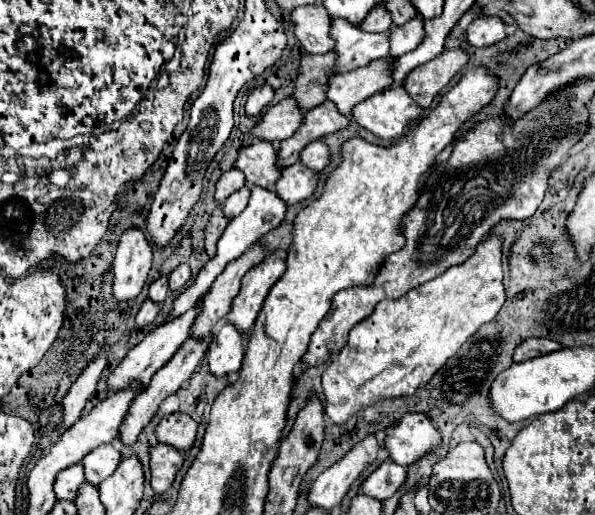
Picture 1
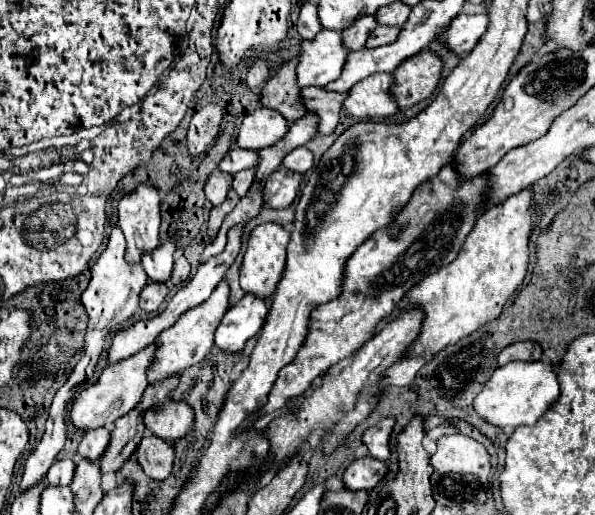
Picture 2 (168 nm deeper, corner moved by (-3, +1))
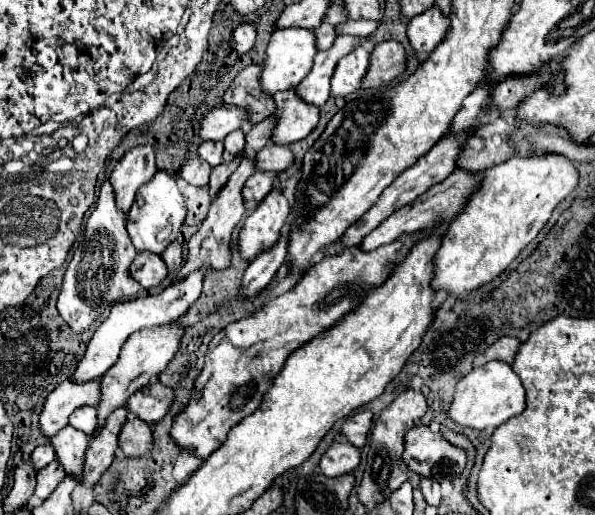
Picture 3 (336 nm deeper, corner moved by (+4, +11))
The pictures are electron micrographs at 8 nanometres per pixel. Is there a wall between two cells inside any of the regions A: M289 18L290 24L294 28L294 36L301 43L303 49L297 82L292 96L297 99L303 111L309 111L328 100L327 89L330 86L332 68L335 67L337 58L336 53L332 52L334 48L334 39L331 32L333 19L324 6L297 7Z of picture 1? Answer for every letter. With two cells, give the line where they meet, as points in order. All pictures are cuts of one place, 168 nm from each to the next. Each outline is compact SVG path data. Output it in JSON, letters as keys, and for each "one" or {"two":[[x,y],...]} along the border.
{"A":{"two":[[331,51],[319,54],[303,54]]}}

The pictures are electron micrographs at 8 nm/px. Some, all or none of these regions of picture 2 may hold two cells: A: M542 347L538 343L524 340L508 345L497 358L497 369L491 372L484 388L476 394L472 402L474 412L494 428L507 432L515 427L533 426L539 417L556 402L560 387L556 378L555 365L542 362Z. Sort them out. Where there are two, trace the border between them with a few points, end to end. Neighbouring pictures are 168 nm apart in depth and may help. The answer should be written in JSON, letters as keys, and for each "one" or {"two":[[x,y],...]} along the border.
{"A":{"two":[[539,360],[510,361],[497,366]]}}

